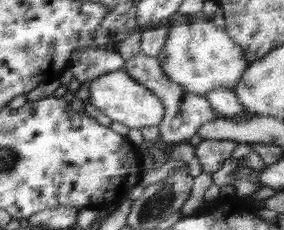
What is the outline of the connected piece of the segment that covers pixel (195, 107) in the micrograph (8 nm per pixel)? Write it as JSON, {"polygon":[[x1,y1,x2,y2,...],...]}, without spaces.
{"polygon":[[142,51,136,56,125,61,123,70,136,82,144,85,152,94,162,100,166,110,166,116,163,123,159,125,160,141,168,146,186,143,194,135,197,135,198,129,204,126,204,123,210,123,218,119,216,111,208,104,205,94,190,93,183,85,172,81,161,68,159,59,147,56]]}

